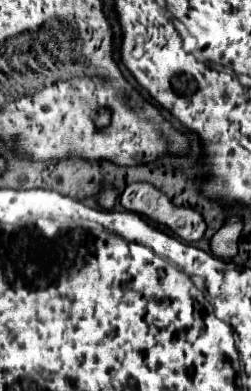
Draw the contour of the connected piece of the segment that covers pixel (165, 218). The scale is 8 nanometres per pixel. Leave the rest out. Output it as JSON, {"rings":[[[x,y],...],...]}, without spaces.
{"rings":[[[130,183],[124,189],[120,203],[124,209],[136,215],[170,227],[186,243],[200,240],[206,231],[206,223],[198,211],[188,207],[176,207],[152,183]]]}

